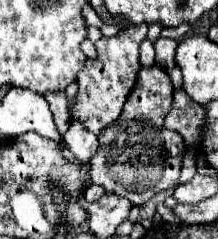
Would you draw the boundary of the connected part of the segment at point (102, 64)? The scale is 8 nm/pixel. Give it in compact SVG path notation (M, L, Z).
M146 24L128 26L126 30L120 30L120 34L112 38L100 38L94 44L98 56L94 60L88 60L84 68L76 74L78 94L70 108L72 118L76 118L86 130L100 134L102 128L110 126L120 116L128 94L134 90L136 80L138 80L138 72L140 72L138 70L140 68L138 46L146 38L146 30L148 30Z

